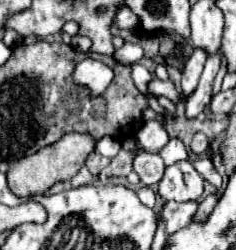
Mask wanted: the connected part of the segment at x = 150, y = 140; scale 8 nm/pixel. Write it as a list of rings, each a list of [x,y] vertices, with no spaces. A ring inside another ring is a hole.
[[[145,121],[137,131],[137,139],[139,139],[139,145],[133,153],[159,153],[167,145],[169,135],[161,127],[161,123]]]

